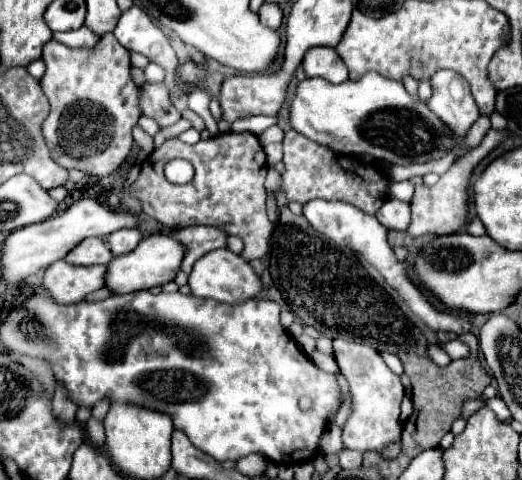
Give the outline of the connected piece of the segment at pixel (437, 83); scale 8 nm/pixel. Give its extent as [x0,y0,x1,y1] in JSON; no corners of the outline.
[427,69,479,137]

